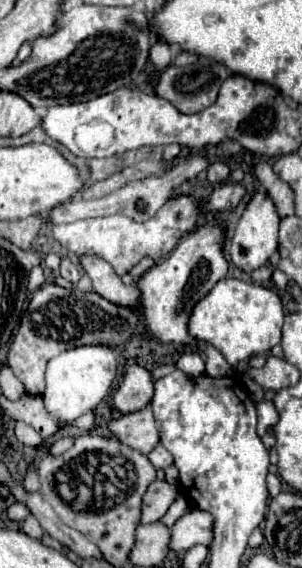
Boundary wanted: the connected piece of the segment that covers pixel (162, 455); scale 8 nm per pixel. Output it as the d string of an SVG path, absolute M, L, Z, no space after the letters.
M158 444L158 446L148 454L148 458L150 458L150 462L154 464L154 468L156 468L156 470L166 470L168 466L172 466L172 464L174 464L172 454L170 454L162 444Z

